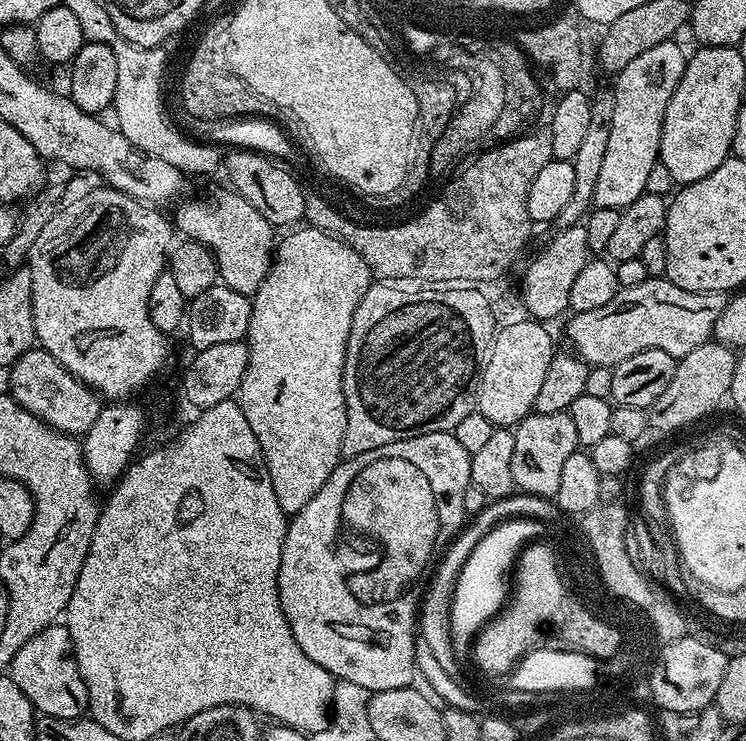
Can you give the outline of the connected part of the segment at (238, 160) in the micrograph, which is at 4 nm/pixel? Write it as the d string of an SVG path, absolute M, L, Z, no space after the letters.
M232 150L228 153L222 168L228 171L228 180L232 183L229 185L239 196L246 198L246 202L250 202L250 206L254 206L262 218L266 218L273 226L296 226L304 220L306 192L300 189L299 182L283 168L283 163L258 151Z

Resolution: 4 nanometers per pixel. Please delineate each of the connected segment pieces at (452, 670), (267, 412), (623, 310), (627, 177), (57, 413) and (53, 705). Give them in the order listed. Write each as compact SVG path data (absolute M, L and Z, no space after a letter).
M513 494L506 497L505 500L491 501L477 516L471 517L461 527L452 543L444 549L439 557L438 563L431 573L430 583L422 597L418 613L418 635L426 640L431 653L435 655L435 660L439 661L439 665L442 666L443 670L446 670L446 673L450 674L451 678L460 680L462 676L460 673L461 661L452 654L453 648L448 638L448 624L452 620L452 595L456 589L456 579L466 562L466 558L470 558L474 546L478 546L478 542L482 542L482 538L486 538L486 534L490 534L490 530L494 530L504 521L513 518L541 518L540 516L548 516L551 512L554 512L553 505L547 499L539 496Z
M300 226L292 232L284 241L277 243L274 248L272 265L262 282L258 286L256 295L251 297L252 313L250 314L250 326L246 343L248 346L248 361L246 362L246 374L242 374L242 382L238 393L238 403L242 414L246 414L246 422L250 422L250 430L254 430L254 438L258 438L260 448L264 452L264 464L270 474L270 482L274 486L274 498L278 498L278 506L282 506L285 514L295 514L322 490L326 478L334 474L334 470L340 465L342 459L342 438L346 434L346 402L344 401L344 359L346 358L346 346L350 338L350 326L354 318L354 310L358 310L358 302L366 294L366 290L374 282L372 272L366 266L366 262L344 240L322 230L309 226Z
M649 278L638 282L638 286L621 288L620 292L606 306L598 310L586 310L575 313L568 324L568 340L572 343L571 351L589 366L612 368L626 362L626 358L634 358L634 354L642 354L642 350L666 350L666 354L674 357L690 354L690 350L709 343L716 331L716 323L726 310L729 295L722 291L691 292L682 290L667 278Z
M675 39L658 42L658 46L642 50L638 58L626 62L624 69L615 73L616 85L611 89L614 94L614 122L610 122L610 142L606 146L606 159L602 162L602 171L598 173L598 182L594 186L592 203L596 208L623 210L645 193L646 178L660 158L660 139L666 106L684 73L686 52L683 52L676 43Z
M33 346L29 352L26 354L22 354L22 358L18 358L16 363L11 365L10 373L12 372L12 377L9 378L8 384L10 387L10 395L14 397L18 403L20 403L26 410L30 410L30 414L34 414L38 417L42 422L46 422L50 427L54 430L58 430L59 432L65 432L68 436L74 436L77 438L83 437L85 432L90 430L90 426L94 426L95 420L98 418L98 414L100 413L102 407L102 400L99 395L93 389L89 388L87 384L84 384L79 380L74 374L70 374L62 365L58 363L58 361L49 354L49 352L44 351L43 348L39 346Z
M63 623L51 624L46 630L34 634L34 638L14 654L10 675L40 716L79 720L88 712L86 682L82 682L72 639Z

